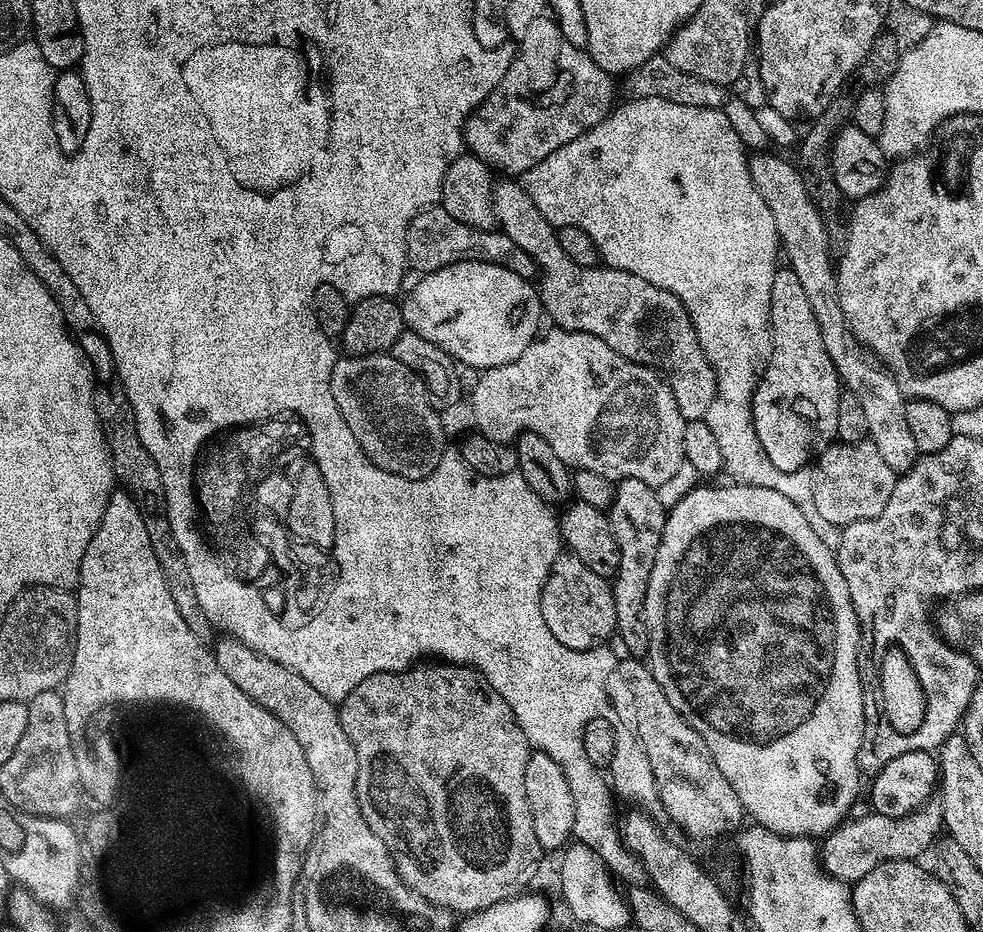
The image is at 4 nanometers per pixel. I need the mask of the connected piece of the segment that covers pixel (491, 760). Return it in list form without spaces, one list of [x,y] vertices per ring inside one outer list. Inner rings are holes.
[[[417,662],[403,672],[375,672],[370,674],[370,678],[358,682],[345,700],[339,701],[338,711],[342,730],[346,730],[346,738],[350,738],[358,762],[356,797],[362,818],[366,818],[370,830],[374,830],[374,834],[378,834],[378,838],[382,838],[384,845],[392,852],[405,884],[422,894],[422,898],[440,908],[447,908],[453,914],[471,914],[521,895],[527,889],[524,887],[537,878],[542,849],[534,834],[534,818],[526,798],[526,762],[532,757],[533,749],[506,698],[494,690],[492,683],[478,669],[469,668],[466,664]]]

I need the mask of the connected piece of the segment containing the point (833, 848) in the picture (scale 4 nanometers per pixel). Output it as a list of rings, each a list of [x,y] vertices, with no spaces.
[[[933,798],[909,816],[883,816],[873,811],[861,820],[849,818],[823,837],[822,867],[833,880],[861,880],[874,866],[887,860],[916,860],[928,847],[937,843],[944,828],[944,807]]]

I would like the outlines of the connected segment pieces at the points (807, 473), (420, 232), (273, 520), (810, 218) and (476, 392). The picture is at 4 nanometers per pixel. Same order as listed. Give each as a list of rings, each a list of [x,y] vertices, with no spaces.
[[[711,403],[710,418],[716,430],[722,433],[719,435],[719,445],[725,471],[727,475],[731,475],[729,477],[735,483],[778,490],[779,493],[786,494],[788,498],[801,506],[811,503],[815,473],[809,467],[792,472],[782,471],[770,462],[769,455],[766,454],[754,426],[752,404],[723,404],[716,407],[714,403]]]
[[[429,206],[423,208],[421,212],[416,213],[416,217],[408,223],[408,263],[413,269],[417,268],[417,273],[433,272],[442,266],[450,266],[459,260],[489,260],[495,264],[506,266],[510,270],[514,270],[514,274],[518,274],[522,278],[532,280],[537,275],[538,269],[534,258],[530,254],[526,254],[526,250],[522,250],[518,246],[514,246],[514,242],[510,242],[510,238],[504,232],[499,230],[489,230],[487,228],[475,228],[469,224],[464,224],[458,218],[454,218],[442,206]]]
[[[276,408],[276,412],[268,412],[265,416],[256,416],[256,420],[239,420],[237,424],[223,424],[220,428],[212,428],[200,445],[196,448],[196,456],[192,456],[192,524],[196,524],[196,536],[200,536],[200,544],[208,548],[208,556],[232,576],[232,580],[244,584],[244,588],[252,588],[256,596],[260,596],[260,604],[268,608],[268,616],[287,631],[303,631],[323,623],[328,609],[334,603],[334,594],[340,588],[330,574],[330,550],[325,550],[314,542],[302,542],[302,538],[294,530],[290,530],[290,506],[284,506],[284,408]]]
[[[760,152],[749,159],[748,169],[753,186],[758,194],[762,194],[766,206],[770,206],[770,214],[774,214],[774,226],[780,235],[787,267],[798,274],[798,282],[802,282],[802,290],[806,290],[806,298],[810,298],[810,310],[814,310],[814,318],[818,318],[822,343],[834,362],[836,372],[841,381],[854,394],[858,394],[866,410],[868,434],[872,444],[878,446],[878,452],[896,473],[909,472],[916,465],[921,453],[906,422],[906,397],[883,360],[875,352],[863,347],[856,335],[848,329],[838,290],[838,268],[834,263],[834,256],[832,260],[834,249],[828,242],[828,231],[822,222],[822,214],[818,214],[818,206],[814,206],[810,194],[806,194],[806,182],[802,182],[797,165],[780,156]]]
[[[557,326],[552,330],[553,332],[546,333],[547,331],[545,331],[543,334],[537,335],[532,344],[526,346],[526,350],[522,350],[522,354],[518,354],[518,358],[514,358],[514,362],[510,362],[506,366],[483,369],[477,375],[480,377],[477,378],[476,385],[472,388],[472,416],[476,419],[475,431],[481,432],[494,442],[506,445],[511,445],[523,432],[533,432],[546,438],[546,442],[550,442],[550,446],[554,446],[554,454],[558,454],[558,458],[562,458],[562,462],[567,464],[569,469],[594,470],[594,474],[602,474],[607,480],[613,482],[638,478],[638,482],[646,482],[651,488],[657,489],[660,483],[668,481],[677,473],[678,466],[681,466],[685,460],[684,425],[686,421],[676,401],[676,395],[672,392],[672,385],[655,368],[649,368],[646,364],[639,364],[618,354],[618,350],[606,346],[606,342],[602,342],[602,338],[598,338],[594,334],[571,332]]]

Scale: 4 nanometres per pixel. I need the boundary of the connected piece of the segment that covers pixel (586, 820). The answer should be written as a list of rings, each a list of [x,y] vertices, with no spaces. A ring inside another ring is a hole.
[[[585,742],[578,744],[578,758],[566,758],[560,762],[563,772],[570,783],[575,806],[573,837],[581,844],[588,845],[594,850],[612,874],[626,881],[627,885],[640,886],[647,879],[647,872],[641,862],[623,842],[623,835],[618,827],[618,820],[614,818],[614,794],[603,771],[590,760],[586,760]]]

